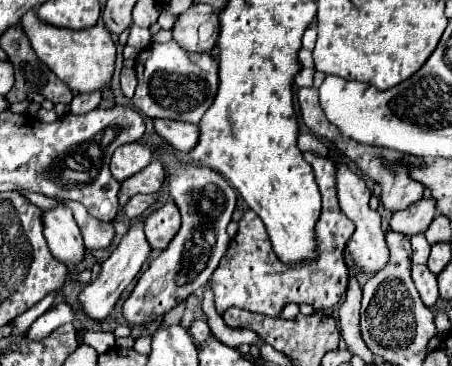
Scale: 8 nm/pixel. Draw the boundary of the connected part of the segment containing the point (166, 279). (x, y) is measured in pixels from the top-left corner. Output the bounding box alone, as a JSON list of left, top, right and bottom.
[123,147,237,325]

